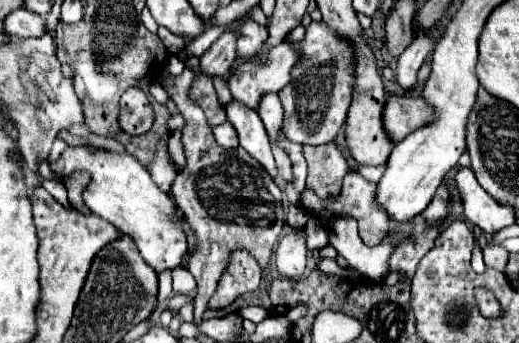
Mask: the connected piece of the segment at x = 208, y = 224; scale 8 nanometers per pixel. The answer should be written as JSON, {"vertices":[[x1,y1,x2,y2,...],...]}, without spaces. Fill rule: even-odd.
{"vertices":[[185,69,179,77,163,77,161,85,185,119,183,145,187,167,177,175,171,187,171,197,175,199,183,217,189,221,197,241,187,269,197,281,193,323,199,325,203,321,207,303,217,289,217,283,229,265,231,253,245,249,255,257,261,269,267,269,273,247,279,241,281,227,285,223,285,203,283,191,245,149,223,149,217,145,203,109,189,99,193,77,195,71]]}

